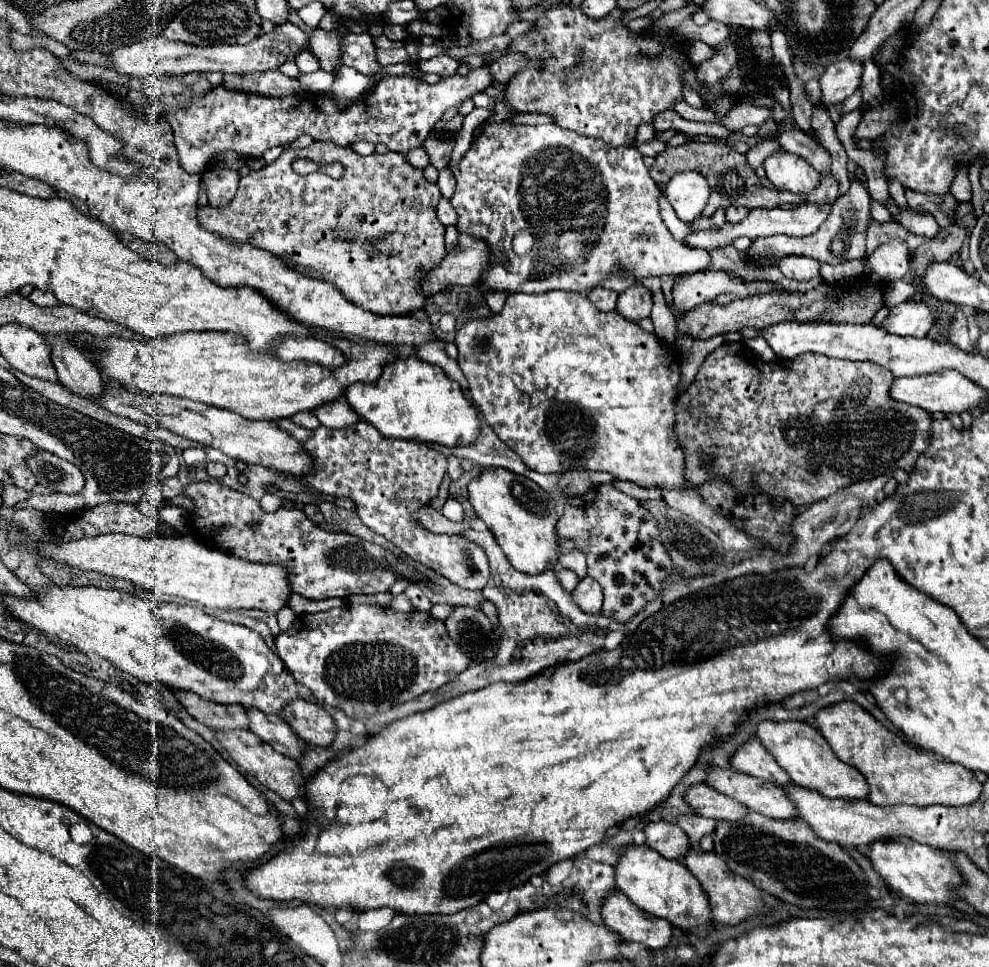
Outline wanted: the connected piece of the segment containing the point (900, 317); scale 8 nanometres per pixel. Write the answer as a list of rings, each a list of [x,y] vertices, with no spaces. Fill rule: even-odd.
[[[906,301],[894,309],[882,323],[882,329],[902,337],[926,337],[934,327],[934,313],[924,301]]]

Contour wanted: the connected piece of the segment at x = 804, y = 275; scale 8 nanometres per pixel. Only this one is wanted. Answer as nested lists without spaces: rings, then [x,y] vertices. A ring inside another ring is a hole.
[[[788,255],[782,257],[782,261],[778,261],[778,269],[796,281],[808,281],[814,277],[820,277],[818,271],[818,261],[810,259],[810,257],[798,257],[798,255]]]

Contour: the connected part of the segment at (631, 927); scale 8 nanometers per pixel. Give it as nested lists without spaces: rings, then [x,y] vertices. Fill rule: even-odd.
[[[610,891],[602,903],[600,913],[604,925],[618,933],[624,941],[638,941],[650,949],[664,949],[672,937],[672,925],[638,909],[624,893]]]

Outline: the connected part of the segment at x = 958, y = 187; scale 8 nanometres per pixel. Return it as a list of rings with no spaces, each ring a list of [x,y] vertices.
[[[960,165],[956,169],[956,177],[950,185],[950,193],[958,199],[958,201],[970,201],[972,193],[970,193],[970,179],[968,179],[968,169],[964,165]]]

